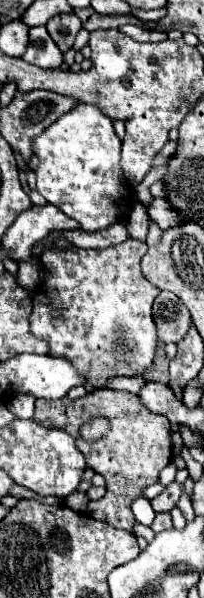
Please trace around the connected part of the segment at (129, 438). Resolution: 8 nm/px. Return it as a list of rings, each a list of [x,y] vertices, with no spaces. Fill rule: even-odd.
[[[96,390],[88,398],[60,398],[60,400],[36,400],[34,420],[44,424],[44,428],[58,428],[68,432],[74,440],[80,438],[80,428],[90,422],[90,418],[104,416],[108,418],[110,430],[104,438],[96,442],[80,440],[80,452],[86,458],[86,466],[96,474],[106,478],[104,498],[88,504],[88,514],[94,520],[108,522],[114,528],[134,532],[134,514],[130,504],[142,496],[144,488],[158,480],[158,474],[172,460],[172,442],[170,442],[170,422],[162,414],[150,412],[136,394],[124,390]]]

